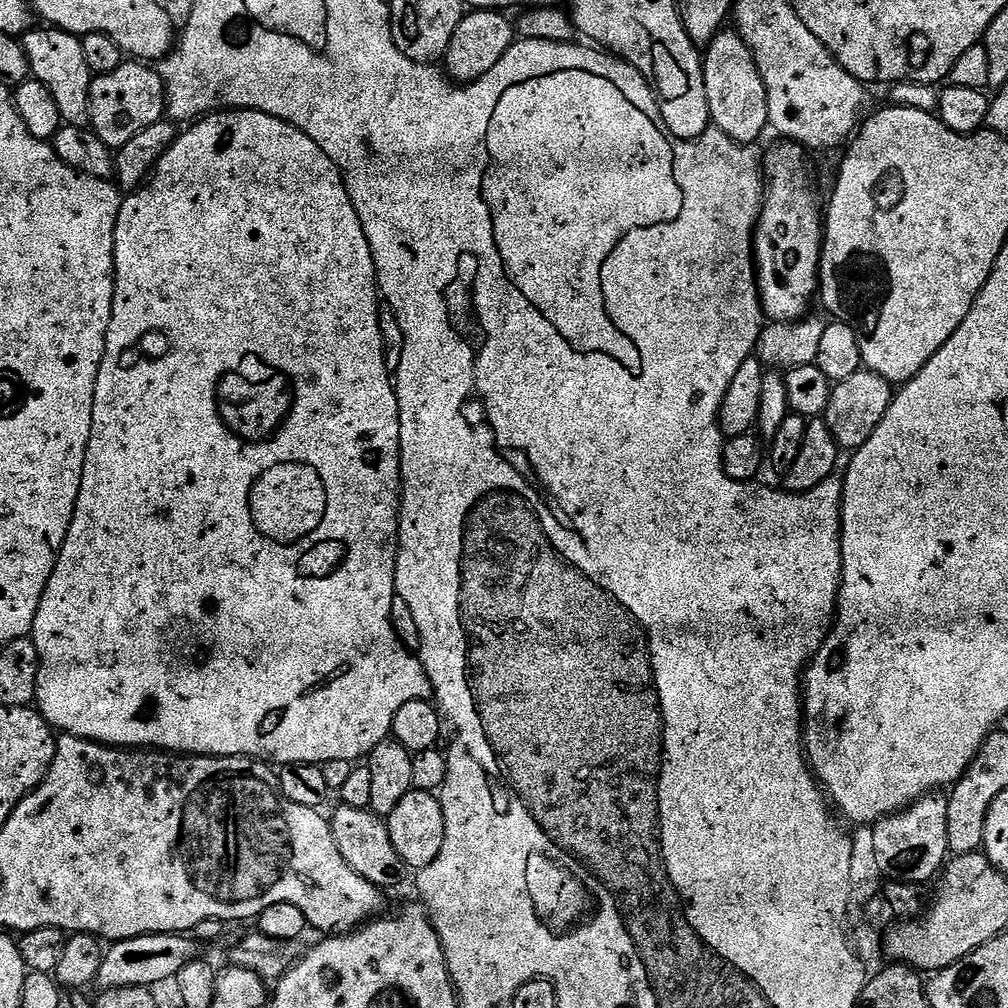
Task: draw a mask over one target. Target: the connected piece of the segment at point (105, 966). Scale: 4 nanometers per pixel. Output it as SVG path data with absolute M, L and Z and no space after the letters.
M169 934L166 936L139 936L129 940L115 941L105 951L100 967L98 984L105 988L146 988L152 984L164 984L175 981L182 968L191 960L197 959L198 947L195 939L184 934Z

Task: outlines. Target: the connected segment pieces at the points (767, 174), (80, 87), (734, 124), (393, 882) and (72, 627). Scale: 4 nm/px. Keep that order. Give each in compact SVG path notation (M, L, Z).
M776 142L762 160L764 170L764 207L758 231L754 237L756 261L756 289L760 291L760 304L765 317L778 324L795 324L809 315L808 307L818 296L820 286L820 252L824 248L825 213L816 189L816 176L812 173L809 153L795 142Z
M36 26L24 33L22 43L26 58L32 67L32 76L54 94L58 102L58 114L65 125L74 128L88 128L90 121L90 86L93 82L90 66L86 66L86 54L82 54L82 39L64 32L61 28Z
M721 30L707 45L703 53L704 62L704 100L708 103L708 119L722 134L726 134L735 144L752 146L765 131L769 131L768 99L766 98L766 82L762 82L762 74L754 62L754 54L746 46L739 31Z
M337 807L338 810L333 816L330 816L334 842L338 846L338 854L366 882L370 882L374 887L381 890L396 888L404 880L406 865L404 860L394 850L394 842L390 842L390 830L387 823L375 812L366 808L346 808Z
M252 108L220 110L205 115L177 135L166 154L151 173L150 179L135 192L120 201L116 223L116 285L114 306L108 317L108 350L106 362L101 363L98 382L92 397L92 429L90 442L84 449L82 482L76 490L76 509L70 530L60 547L50 582L46 582L42 602L36 611L30 639L36 645L40 669L36 679L35 707L49 726L57 733L93 740L114 748L129 750L159 750L169 754L190 756L246 756L276 766L286 764L314 764L322 766L335 760L359 761L367 757L383 740L389 739L394 714L415 700L431 701L432 683L422 666L419 655L405 648L396 637L392 621L392 607L396 595L396 547L400 544L400 407L393 377L383 361L383 338L379 333L379 310L382 305L380 289L376 286L376 267L370 254L370 242L358 222L358 210L350 202L339 170L330 158L302 130L285 120L274 118Z

